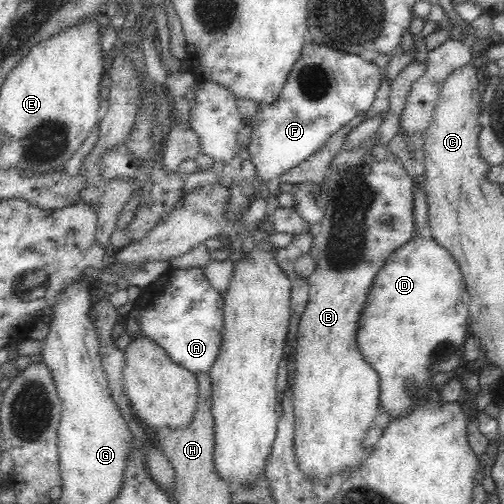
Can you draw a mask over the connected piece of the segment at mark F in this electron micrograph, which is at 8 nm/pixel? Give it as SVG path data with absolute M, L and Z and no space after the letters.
M306 43L284 84L282 96L271 105L258 106L257 113L251 122L253 131L243 155L254 164L257 181L268 186L281 174L312 156L333 134L336 134L353 118L370 110L373 101L378 96L378 88L382 80L382 71L372 61L368 62L356 55L356 52L347 53L326 47L326 45Z

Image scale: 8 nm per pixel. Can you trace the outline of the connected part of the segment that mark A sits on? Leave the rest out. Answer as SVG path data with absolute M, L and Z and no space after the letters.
M200 267L187 269L169 269L158 281L143 289L142 294L135 300L132 309L122 318L125 332L130 339L146 337L162 347L166 355L174 363L198 376L208 373L221 351L221 342L225 329L223 323L224 300L208 283L206 275Z

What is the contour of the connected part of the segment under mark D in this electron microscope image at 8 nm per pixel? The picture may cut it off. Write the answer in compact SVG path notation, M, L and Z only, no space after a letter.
M415 234L386 256L370 284L366 304L358 316L356 344L366 363L378 373L379 409L385 410L392 421L409 415L414 407L438 395L440 387L433 382L438 370L432 368L462 351L468 336L469 298L456 260L434 239Z

